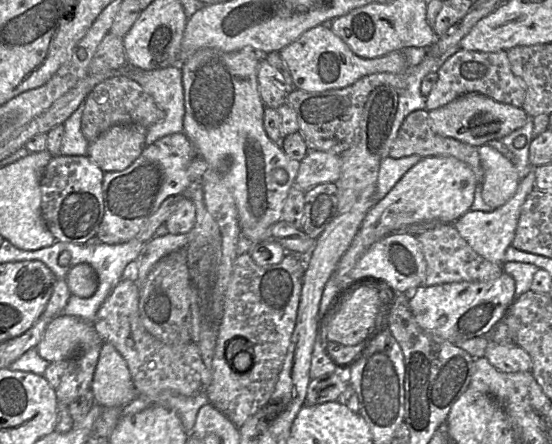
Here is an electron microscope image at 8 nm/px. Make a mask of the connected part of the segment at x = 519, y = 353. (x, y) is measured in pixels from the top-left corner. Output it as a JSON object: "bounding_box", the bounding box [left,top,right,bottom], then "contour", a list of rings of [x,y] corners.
{"bounding_box":[485,341,532,373],"contour":[[[488,341],[485,357],[493,367],[504,373],[532,372],[529,354],[516,344],[500,345]]]}

